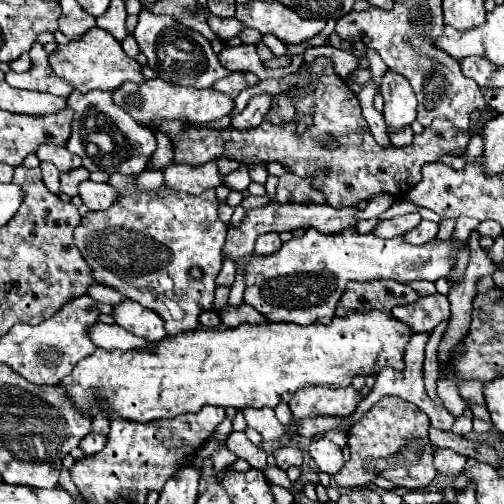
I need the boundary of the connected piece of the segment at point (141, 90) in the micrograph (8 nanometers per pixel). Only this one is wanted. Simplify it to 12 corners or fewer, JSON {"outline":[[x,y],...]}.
{"outline":[[160,78],[124,82],[116,106],[142,126],[224,118],[228,96],[176,88]]}

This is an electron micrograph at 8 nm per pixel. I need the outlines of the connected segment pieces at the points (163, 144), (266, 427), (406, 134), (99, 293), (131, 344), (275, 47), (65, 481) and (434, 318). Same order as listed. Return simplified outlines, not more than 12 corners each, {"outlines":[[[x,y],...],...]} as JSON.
{"outlines":[[[157,131],[157,148],[150,170],[161,171],[173,162],[174,151],[166,135]],[[244,408],[248,426],[264,440],[278,440],[282,424],[272,408]],[[410,126],[390,134],[394,146],[410,146],[414,132]],[[94,284],[88,296],[94,300],[112,304],[122,304],[126,300],[114,288]],[[94,324],[90,338],[104,350],[152,348],[154,342],[118,324]],[[272,34],[262,36],[262,42],[276,54],[286,54],[286,46]],[[62,468],[59,485],[68,490],[74,498],[79,491],[70,477],[68,469]],[[442,294],[392,308],[414,334],[432,332],[450,318]]]}

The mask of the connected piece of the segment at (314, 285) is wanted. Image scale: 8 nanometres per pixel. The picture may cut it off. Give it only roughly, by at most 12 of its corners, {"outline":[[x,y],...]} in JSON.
{"outline":[[310,228],[252,256],[244,302],[330,324],[350,280],[436,282],[466,242]]}

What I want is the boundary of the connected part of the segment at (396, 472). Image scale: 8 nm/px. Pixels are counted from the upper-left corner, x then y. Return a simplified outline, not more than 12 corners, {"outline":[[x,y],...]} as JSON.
{"outline":[[382,398],[348,430],[336,486],[382,476],[408,490],[436,476],[430,420]]}

